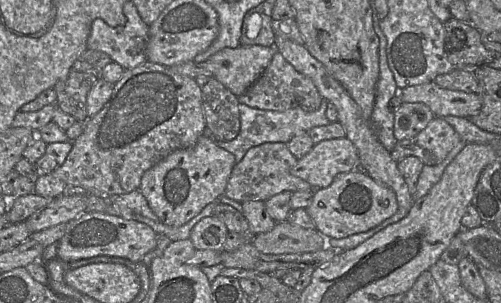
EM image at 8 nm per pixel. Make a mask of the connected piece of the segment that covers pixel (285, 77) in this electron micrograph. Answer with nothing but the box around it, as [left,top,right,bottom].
[238,51,324,112]

